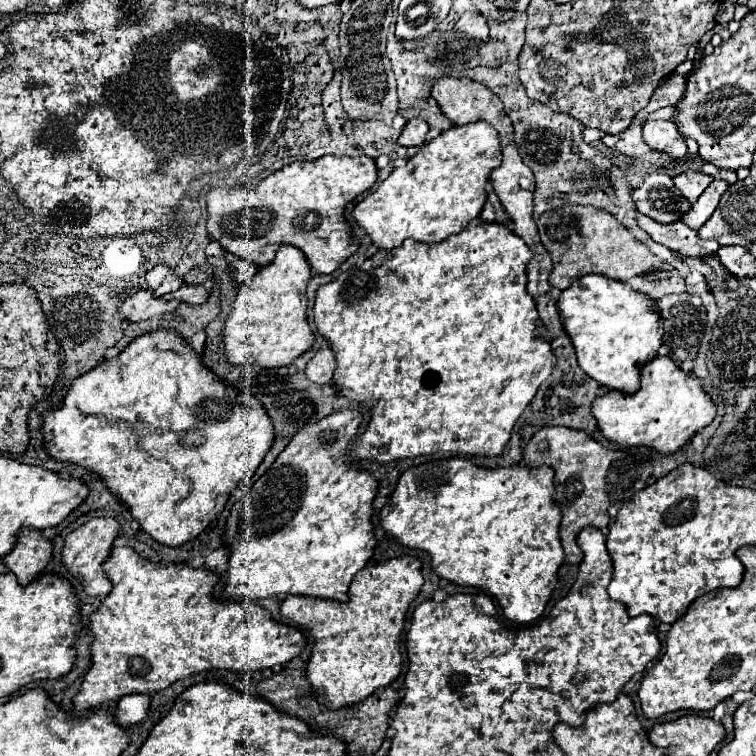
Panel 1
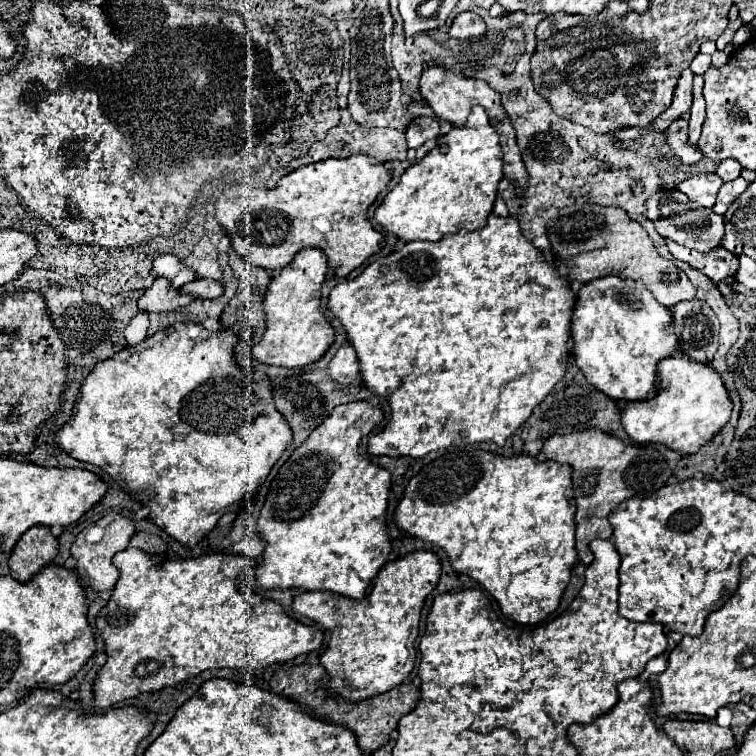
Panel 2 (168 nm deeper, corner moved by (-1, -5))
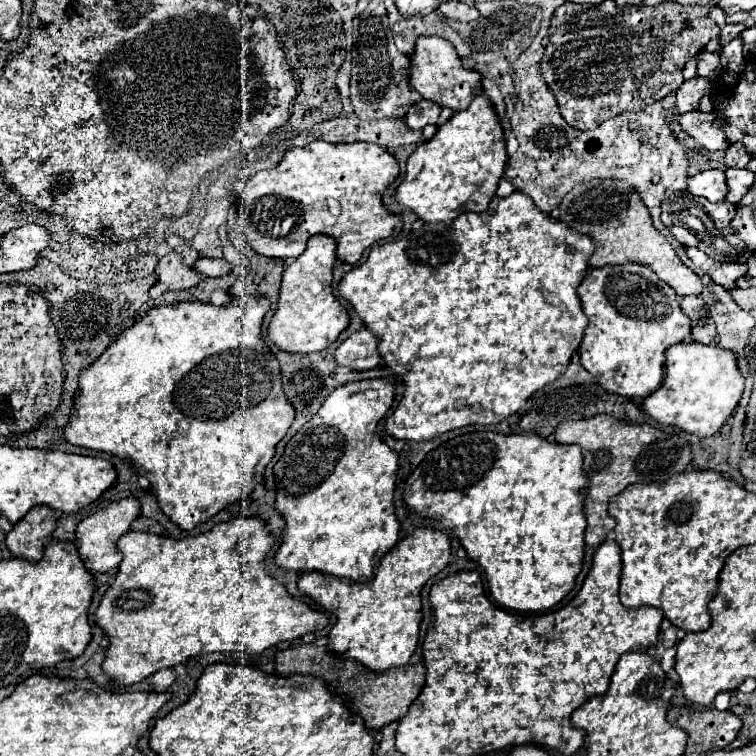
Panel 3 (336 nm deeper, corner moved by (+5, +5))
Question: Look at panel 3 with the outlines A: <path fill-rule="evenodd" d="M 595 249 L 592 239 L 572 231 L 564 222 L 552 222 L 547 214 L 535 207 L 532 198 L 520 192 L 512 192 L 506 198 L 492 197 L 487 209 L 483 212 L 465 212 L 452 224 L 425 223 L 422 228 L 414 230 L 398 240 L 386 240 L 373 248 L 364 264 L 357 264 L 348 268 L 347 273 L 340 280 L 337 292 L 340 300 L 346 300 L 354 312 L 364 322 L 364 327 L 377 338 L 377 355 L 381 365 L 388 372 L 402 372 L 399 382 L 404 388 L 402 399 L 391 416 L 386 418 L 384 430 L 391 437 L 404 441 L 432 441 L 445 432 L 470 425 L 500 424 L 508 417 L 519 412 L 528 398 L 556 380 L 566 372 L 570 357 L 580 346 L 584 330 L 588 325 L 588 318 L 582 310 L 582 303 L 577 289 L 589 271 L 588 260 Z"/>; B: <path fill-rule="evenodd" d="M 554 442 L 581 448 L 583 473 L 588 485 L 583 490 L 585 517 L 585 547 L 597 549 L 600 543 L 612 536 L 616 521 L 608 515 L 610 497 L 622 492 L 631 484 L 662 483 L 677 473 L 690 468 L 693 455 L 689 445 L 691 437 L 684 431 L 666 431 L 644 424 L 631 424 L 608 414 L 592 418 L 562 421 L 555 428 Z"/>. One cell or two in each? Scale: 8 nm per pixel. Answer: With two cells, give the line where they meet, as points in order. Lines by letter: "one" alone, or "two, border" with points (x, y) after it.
A: one
B: one

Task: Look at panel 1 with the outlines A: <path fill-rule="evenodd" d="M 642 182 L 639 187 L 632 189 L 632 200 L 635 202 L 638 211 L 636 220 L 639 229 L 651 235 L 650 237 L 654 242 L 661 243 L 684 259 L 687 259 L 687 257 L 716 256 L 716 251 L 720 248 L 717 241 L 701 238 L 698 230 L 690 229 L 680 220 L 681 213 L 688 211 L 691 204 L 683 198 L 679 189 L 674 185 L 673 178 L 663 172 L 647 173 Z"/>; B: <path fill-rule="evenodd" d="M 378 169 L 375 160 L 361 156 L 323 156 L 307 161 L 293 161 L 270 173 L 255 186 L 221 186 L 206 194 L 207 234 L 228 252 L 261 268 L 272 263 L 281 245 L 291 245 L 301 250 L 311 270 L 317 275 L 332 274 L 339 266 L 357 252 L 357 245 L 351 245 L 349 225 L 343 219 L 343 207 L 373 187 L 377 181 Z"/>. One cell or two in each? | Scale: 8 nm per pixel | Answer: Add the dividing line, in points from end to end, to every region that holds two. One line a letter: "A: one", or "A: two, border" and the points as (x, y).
A: two, border (638, 212), (662, 222), (679, 220)
B: one

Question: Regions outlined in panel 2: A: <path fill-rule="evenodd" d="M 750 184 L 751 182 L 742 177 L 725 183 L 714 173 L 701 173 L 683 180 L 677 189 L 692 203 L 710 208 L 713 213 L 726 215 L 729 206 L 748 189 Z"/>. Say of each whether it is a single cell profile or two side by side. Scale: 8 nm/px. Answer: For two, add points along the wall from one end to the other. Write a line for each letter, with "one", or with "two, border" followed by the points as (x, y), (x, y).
A: two, border (724, 182), (717, 191), (714, 205), (710, 208)

